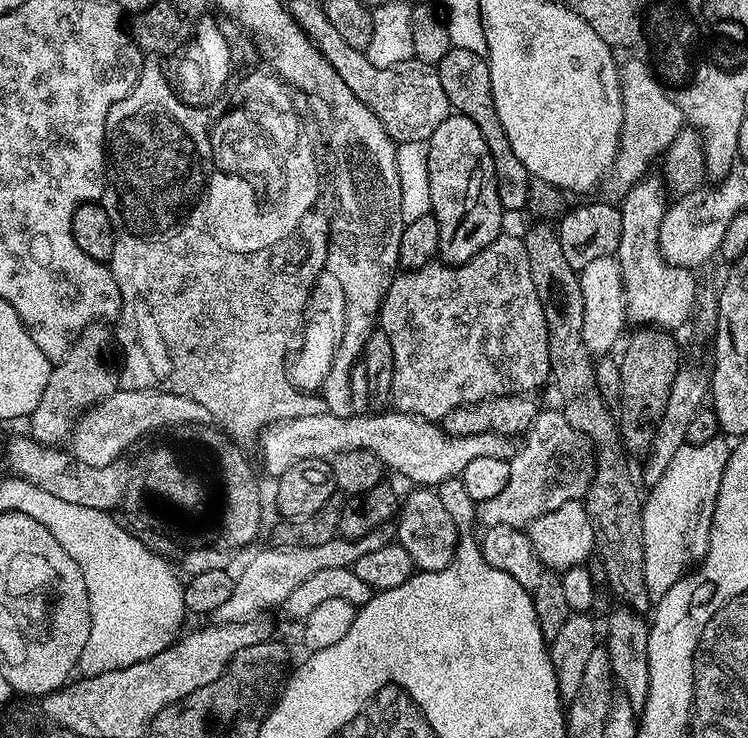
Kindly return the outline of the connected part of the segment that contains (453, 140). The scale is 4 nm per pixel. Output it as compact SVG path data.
M450 114L426 141L430 174L430 215L438 222L439 259L445 264L464 264L504 231L506 213L498 202L494 158L482 138L482 130L470 118Z

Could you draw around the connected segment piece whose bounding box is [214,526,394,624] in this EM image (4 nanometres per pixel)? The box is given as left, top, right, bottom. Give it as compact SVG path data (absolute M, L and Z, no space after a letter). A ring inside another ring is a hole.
M391 527L376 528L370 534L358 537L357 540L337 538L325 542L322 546L290 546L289 548L273 548L265 546L256 552L244 564L240 576L235 577L236 585L230 590L230 599L223 606L218 606L214 616L222 624L241 624L244 620L259 617L267 608L279 609L290 598L290 594L301 582L306 582L313 574L321 570L338 570L351 568L362 554L370 554L370 550L379 550L381 546L393 543L394 532Z

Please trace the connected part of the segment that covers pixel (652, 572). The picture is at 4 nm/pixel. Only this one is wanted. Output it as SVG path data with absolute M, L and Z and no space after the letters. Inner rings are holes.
M724 438L698 446L694 449L697 464L683 458L672 460L666 474L651 487L649 492L652 493L649 496L647 493L643 501L642 546L646 562L646 586L654 598L664 596L674 582L687 576L690 569L708 553L718 486L722 486L729 451L729 441Z

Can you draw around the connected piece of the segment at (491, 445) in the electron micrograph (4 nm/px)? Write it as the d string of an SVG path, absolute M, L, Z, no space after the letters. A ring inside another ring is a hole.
M391 410L381 416L357 414L350 418L334 418L328 411L293 420L270 424L259 437L260 460L272 478L279 478L290 466L303 460L328 460L346 450L370 450L383 462L385 469L405 476L416 486L437 486L443 480L459 477L474 458L502 458L511 461L514 444L509 437L493 432L449 436L439 423Z

